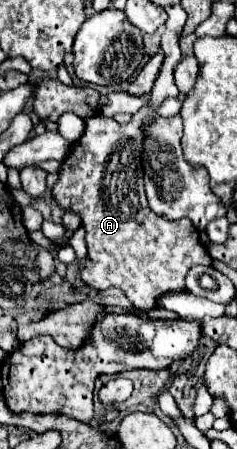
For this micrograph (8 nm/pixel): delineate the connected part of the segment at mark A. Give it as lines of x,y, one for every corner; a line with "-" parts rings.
144,108
132,116
128,124
118,124
108,116
92,116
86,120
86,130
82,138
72,146
70,156
62,162
60,180
52,188
52,198
64,210
72,210
80,216
82,228
86,230
86,260
80,266
80,278
84,284
96,290
106,288
120,288
130,298
130,302
138,310
152,310
158,298
166,292
182,292
184,278
188,270
196,264
210,266
212,258
206,252
204,244
200,242
200,234
194,234
194,226
188,218
180,220
166,220
154,214
148,208
146,194
144,194
144,174
140,166
142,154
142,130
140,124
146,118
154,118
156,112
152,108

